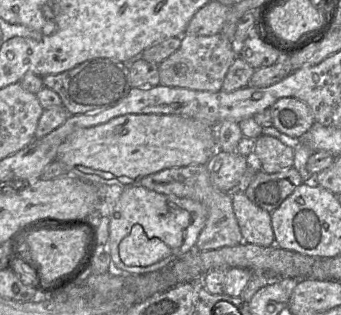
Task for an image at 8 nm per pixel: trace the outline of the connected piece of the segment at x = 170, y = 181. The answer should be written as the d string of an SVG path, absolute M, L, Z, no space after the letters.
M207 164L164 169L142 178L137 184L157 193L198 201L207 208L207 219L198 236L195 250L209 251L234 246L243 241L243 236L233 211L231 194L214 186L207 170Z

